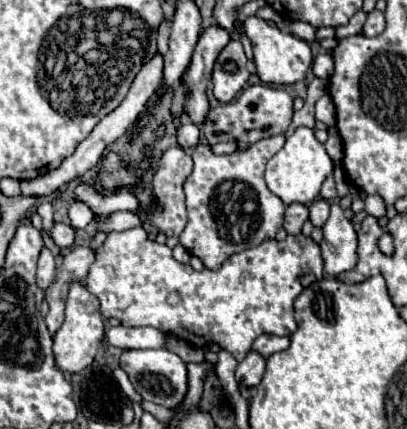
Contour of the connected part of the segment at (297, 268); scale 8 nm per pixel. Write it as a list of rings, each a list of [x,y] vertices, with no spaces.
[[[135,227],[107,235],[103,245],[95,251],[95,263],[91,265],[83,285],[99,299],[105,319],[117,317],[125,327],[149,325],[165,335],[177,335],[189,345],[201,349],[215,343],[229,351],[237,361],[243,361],[259,335],[291,337],[295,333],[297,323],[293,317],[293,301],[305,287],[319,279],[323,279],[321,249],[305,235],[287,235],[285,241],[269,239],[253,249],[231,255],[217,271],[195,271],[189,263],[175,261],[173,251],[167,245],[151,241],[143,227]]]

